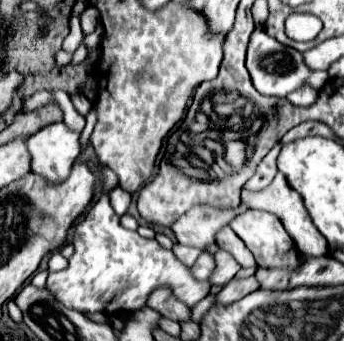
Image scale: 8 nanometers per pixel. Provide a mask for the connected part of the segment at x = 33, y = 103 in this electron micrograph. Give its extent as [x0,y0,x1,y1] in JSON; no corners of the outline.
[25,90,55,110]

